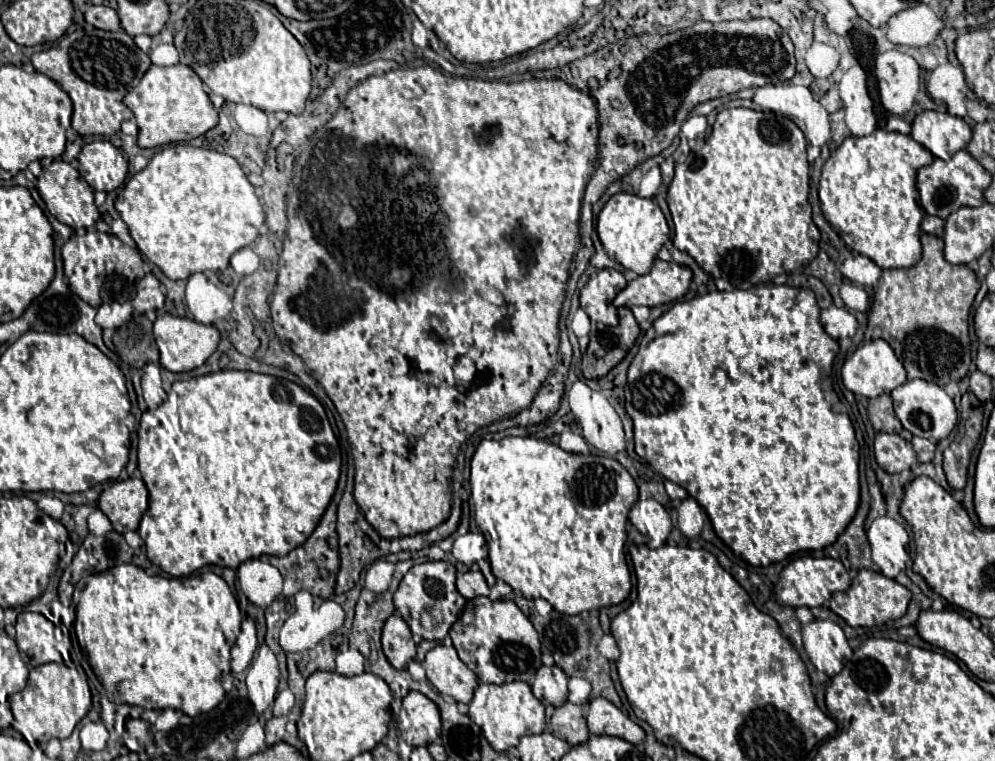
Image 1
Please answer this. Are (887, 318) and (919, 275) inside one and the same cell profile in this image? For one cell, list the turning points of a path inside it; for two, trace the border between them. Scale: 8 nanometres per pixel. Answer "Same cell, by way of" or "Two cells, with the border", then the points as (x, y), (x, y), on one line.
Same cell, by way of (889, 328), (917, 311)

